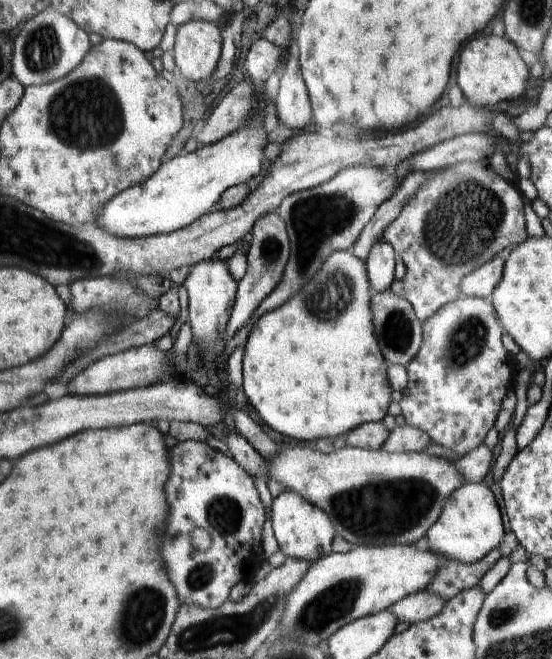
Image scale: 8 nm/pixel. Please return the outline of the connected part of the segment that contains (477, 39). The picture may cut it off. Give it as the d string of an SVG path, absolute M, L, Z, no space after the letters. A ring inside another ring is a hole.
M502 32L480 34L468 40L460 54L457 83L467 102L476 107L491 107L504 100L514 100L535 89L529 68L520 57L517 46Z

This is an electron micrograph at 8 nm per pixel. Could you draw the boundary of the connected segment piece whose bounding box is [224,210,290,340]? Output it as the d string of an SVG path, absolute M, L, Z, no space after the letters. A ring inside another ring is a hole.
M278 210L262 214L254 222L251 234L252 240L246 252L246 274L242 280L238 281L234 306L228 326L224 330L224 338L227 340L231 339L244 324L248 323L258 305L278 286L278 282L282 280L282 274L284 274L284 269L289 260L290 239L286 224L282 220L282 216L280 216Z

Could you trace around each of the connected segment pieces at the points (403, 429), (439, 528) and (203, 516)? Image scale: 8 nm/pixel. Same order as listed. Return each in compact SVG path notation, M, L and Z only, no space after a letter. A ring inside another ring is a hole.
M400 421L396 427L389 432L388 438L381 446L386 452L420 452L426 451L431 444L430 436L414 426Z
M468 482L446 498L438 520L426 533L426 540L428 549L441 558L472 564L498 548L504 536L502 516L494 493L482 482Z
M180 441L175 446L170 447L168 450L168 460L170 460L171 471L170 478L166 482L166 502L168 502L168 522L166 522L166 532L164 532L164 542L160 546L160 556L166 564L166 574L170 578L170 582L174 584L176 588L176 596L180 603L184 604L194 604L200 608L216 610L220 608L230 598L230 592L233 586L236 586L240 580L246 580L246 574L251 568L256 568L261 561L261 553L259 551L262 542L262 526L264 526L265 521L265 506L262 500L260 500L260 495L258 494L259 484L254 480L234 459L229 458L223 453L210 448L208 444L202 444L202 442L185 442ZM194 528L203 528L211 535L211 546L207 550L200 551L194 548L192 544L190 533Z

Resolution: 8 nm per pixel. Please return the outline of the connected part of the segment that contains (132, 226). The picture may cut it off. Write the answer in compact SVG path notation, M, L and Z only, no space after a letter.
M256 114L242 130L238 130L214 144L198 146L192 153L184 154L184 156L178 155L171 158L169 162L162 162L158 170L147 178L146 182L134 184L116 194L114 198L110 198L102 206L100 214L96 216L95 225L118 238L142 238L170 234L192 224L194 220L198 220L203 214L217 207L225 189L242 184L260 172L262 160L264 160L266 136L264 114Z

